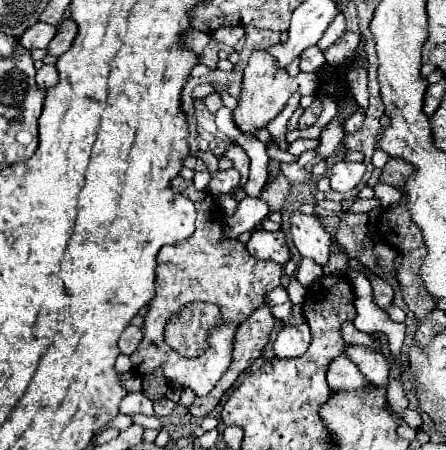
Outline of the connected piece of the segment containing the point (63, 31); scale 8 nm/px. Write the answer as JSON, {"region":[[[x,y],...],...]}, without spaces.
{"region":[[[65,17],[65,21],[59,25],[57,35],[53,37],[53,41],[47,47],[49,53],[55,55],[55,57],[63,55],[73,45],[73,39],[75,37],[77,37],[77,23],[71,17]]]}

